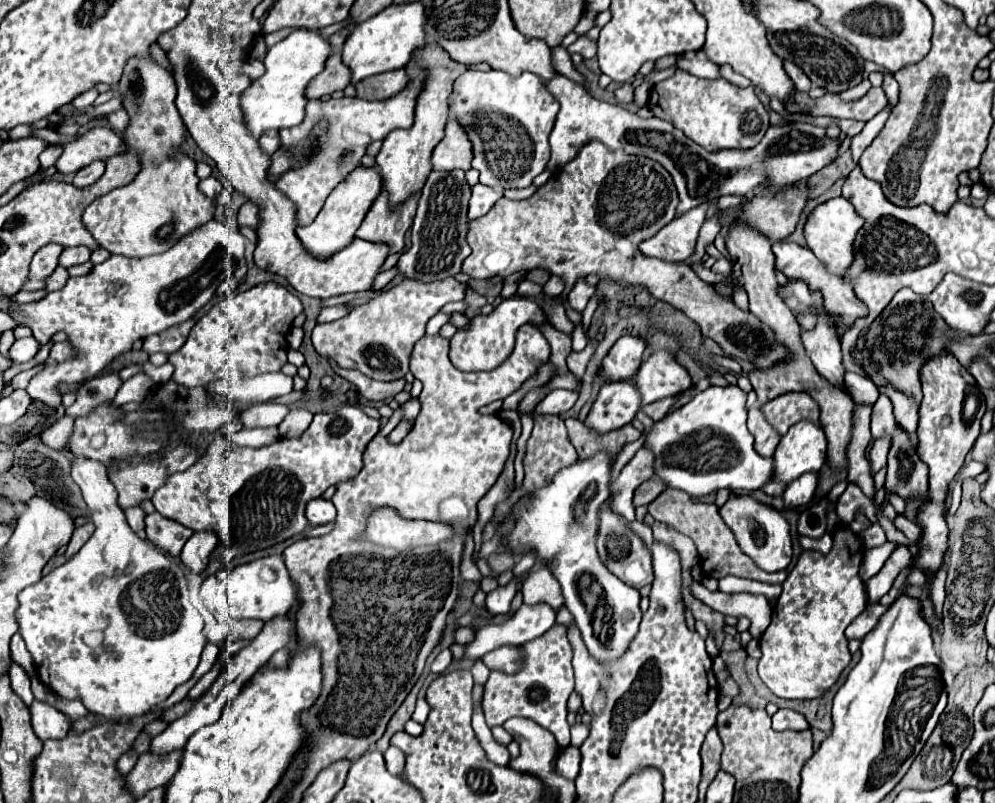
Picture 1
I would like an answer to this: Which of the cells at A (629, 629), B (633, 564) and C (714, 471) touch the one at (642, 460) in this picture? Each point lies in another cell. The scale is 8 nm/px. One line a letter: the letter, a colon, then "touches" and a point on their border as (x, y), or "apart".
A: touches (609, 491)
B: touches (617, 512)
C: touches (654, 457)

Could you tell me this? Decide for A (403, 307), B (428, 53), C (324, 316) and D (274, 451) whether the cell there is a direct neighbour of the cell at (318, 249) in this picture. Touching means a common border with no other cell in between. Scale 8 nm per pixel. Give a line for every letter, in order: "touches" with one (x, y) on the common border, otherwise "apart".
A: apart
B: touches (380, 177)
C: apart
D: apart

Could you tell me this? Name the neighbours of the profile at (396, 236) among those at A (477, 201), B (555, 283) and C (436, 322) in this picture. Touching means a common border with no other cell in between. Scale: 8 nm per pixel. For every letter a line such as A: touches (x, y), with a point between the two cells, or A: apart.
A: apart
B: apart
C: apart

